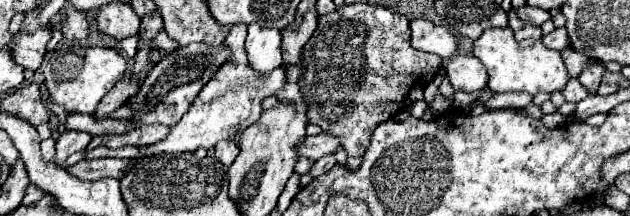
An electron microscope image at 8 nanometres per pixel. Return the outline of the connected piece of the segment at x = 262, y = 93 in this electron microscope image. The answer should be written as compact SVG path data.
M236 24L230 28L230 32L224 40L224 46L228 46L232 52L230 58L210 78L210 82L204 86L204 90L200 90L200 94L196 96L196 100L192 102L188 112L180 118L180 122L170 126L170 134L156 144L142 146L138 150L138 156L156 156L162 152L176 152L176 154L178 152L194 152L198 148L210 150L212 146L216 146L216 142L220 142L224 138L236 138L240 132L244 132L248 126L252 126L256 122L256 118L260 118L262 98L272 96L274 92L278 92L284 86L286 72L284 72L284 68L276 68L276 70L272 70L272 74L256 74L248 66L248 58L244 54L246 28L248 26L244 26L244 24Z

